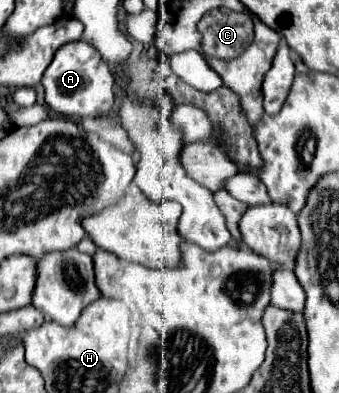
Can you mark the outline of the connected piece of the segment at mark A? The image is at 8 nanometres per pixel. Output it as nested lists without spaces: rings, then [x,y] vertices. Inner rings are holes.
[[[73,42],[69,46],[61,46],[57,50],[53,62],[47,66],[43,80],[45,88],[45,106],[59,116],[65,118],[99,118],[111,112],[115,96],[113,96],[113,76],[109,68],[97,58],[97,50],[85,46],[85,42]]]

